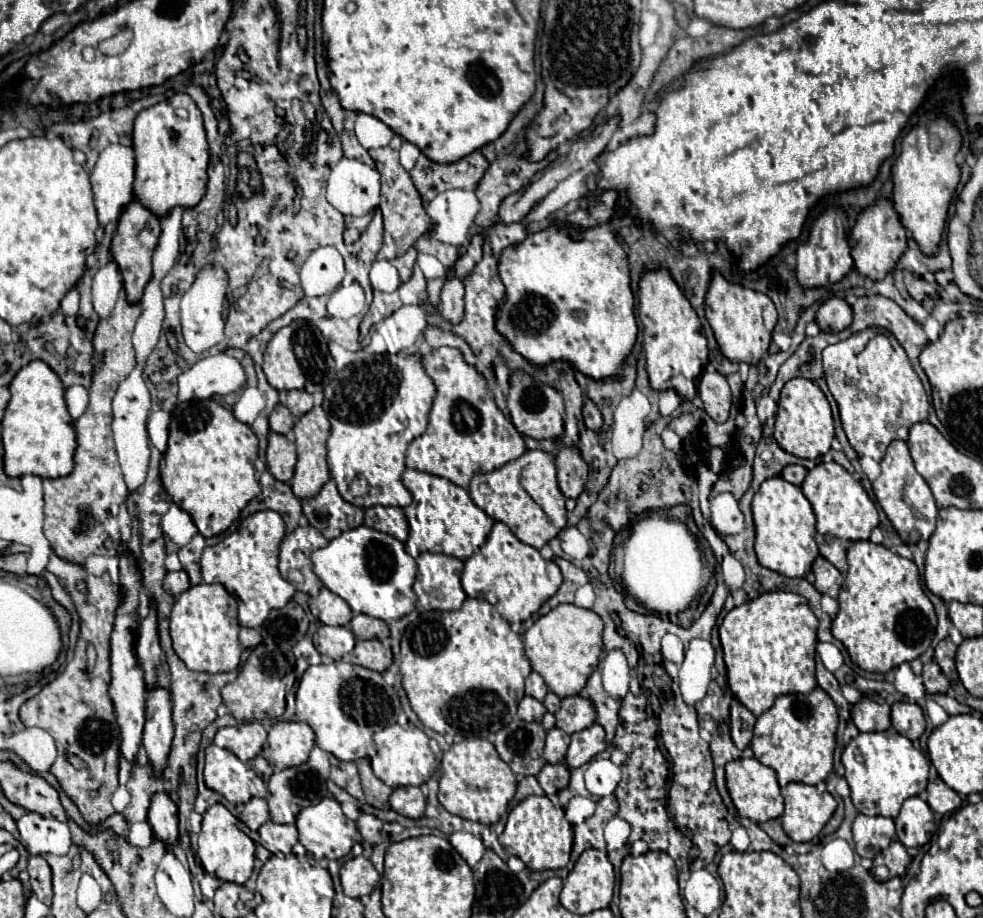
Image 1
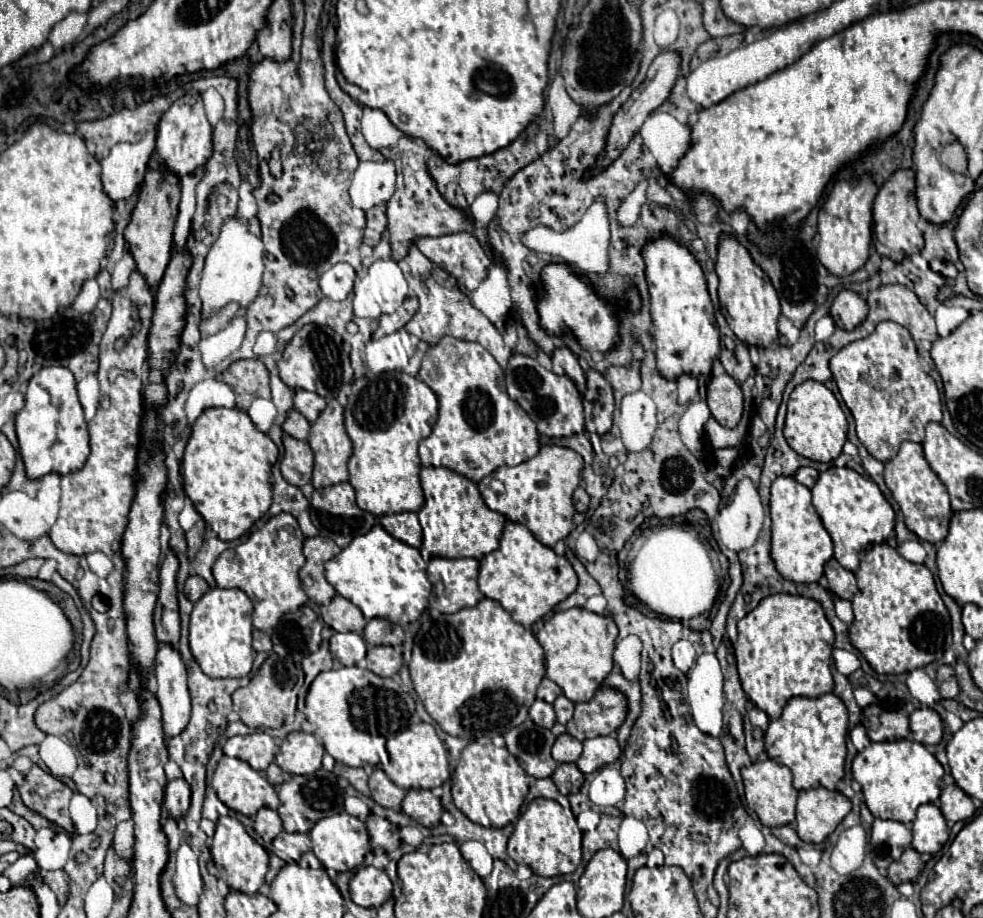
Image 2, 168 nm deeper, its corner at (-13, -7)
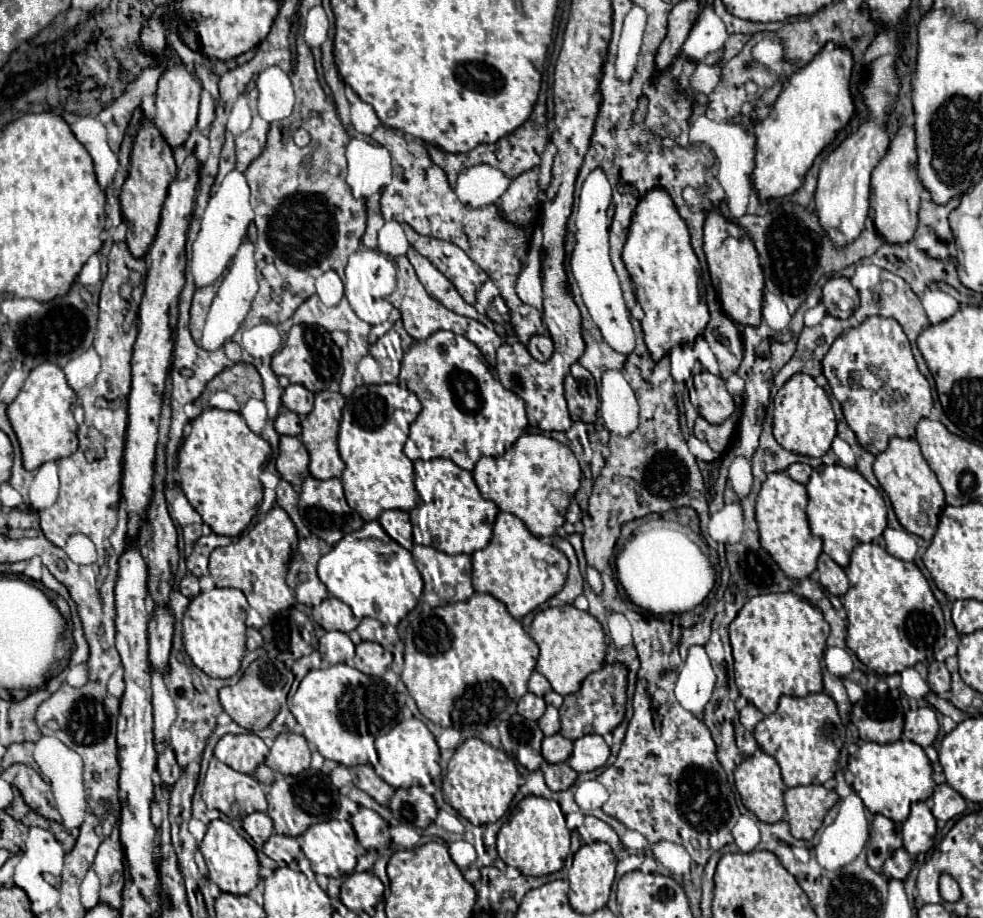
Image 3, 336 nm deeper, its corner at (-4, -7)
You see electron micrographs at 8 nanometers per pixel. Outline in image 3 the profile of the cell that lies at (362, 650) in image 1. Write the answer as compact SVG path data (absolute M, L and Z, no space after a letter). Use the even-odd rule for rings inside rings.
M361 642L356 646L355 657L353 659L354 667L357 670L361 670L363 674L369 674L369 676L383 676L385 670L389 668L391 664L391 656L385 656L385 650L375 644L375 642Z

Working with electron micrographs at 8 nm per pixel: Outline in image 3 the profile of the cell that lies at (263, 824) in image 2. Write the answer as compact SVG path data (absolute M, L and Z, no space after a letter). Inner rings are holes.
M253 812L243 820L243 830L253 838L255 848L261 850L267 838L273 834L273 822L265 812Z

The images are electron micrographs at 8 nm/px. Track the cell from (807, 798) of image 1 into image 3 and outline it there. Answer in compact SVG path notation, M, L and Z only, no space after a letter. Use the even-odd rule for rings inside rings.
M819 784L787 788L785 808L791 834L795 838L811 840L815 832L821 828L825 814L837 800L837 792L827 790L825 786Z

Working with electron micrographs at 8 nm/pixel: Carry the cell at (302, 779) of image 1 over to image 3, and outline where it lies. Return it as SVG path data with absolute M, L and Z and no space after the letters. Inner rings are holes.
M305 770L297 776L283 776L271 784L271 790L267 792L269 810L267 814L273 820L275 832L285 836L301 836L309 826L325 822L335 818L335 812L339 808L339 792L331 784L329 776L313 770Z

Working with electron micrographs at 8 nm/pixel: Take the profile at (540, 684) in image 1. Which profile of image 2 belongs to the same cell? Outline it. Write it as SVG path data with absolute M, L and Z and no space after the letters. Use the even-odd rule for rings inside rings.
M542 678L540 686L538 686L538 698L552 704L560 694L562 694L562 690L560 690L560 686L556 682L552 682L550 678Z

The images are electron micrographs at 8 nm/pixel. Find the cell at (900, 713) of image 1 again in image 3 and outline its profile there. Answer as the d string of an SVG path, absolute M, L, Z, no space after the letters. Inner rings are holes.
M929 706L915 708L915 710L909 710L905 714L903 736L909 738L911 742L919 744L921 748L931 746L935 736L937 736L937 732L939 732L939 724L937 724L933 708L929 708Z

